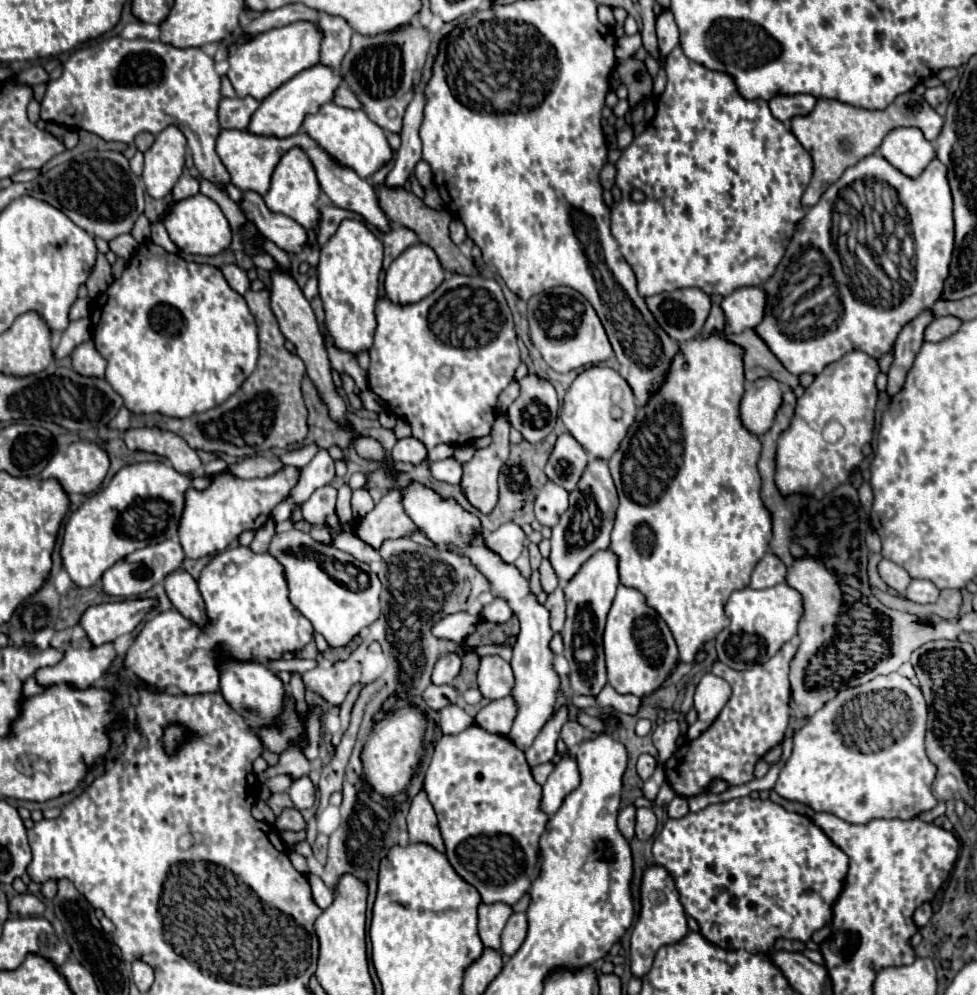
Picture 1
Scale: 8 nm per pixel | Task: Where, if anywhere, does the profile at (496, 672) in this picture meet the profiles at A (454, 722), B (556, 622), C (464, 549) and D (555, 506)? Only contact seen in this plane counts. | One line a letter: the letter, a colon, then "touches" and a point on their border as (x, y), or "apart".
A: apart
B: apart
C: touches (513, 676)
D: apart

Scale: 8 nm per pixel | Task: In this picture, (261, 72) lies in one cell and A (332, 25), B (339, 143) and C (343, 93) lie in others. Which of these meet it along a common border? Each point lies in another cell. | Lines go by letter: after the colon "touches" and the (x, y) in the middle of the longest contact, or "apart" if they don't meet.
A: touches (321, 41)
B: apart
C: apart

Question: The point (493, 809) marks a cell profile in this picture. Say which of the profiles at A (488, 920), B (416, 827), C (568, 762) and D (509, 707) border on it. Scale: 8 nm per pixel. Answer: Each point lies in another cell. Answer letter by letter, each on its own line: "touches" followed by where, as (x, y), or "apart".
A: touches (497, 902)
B: touches (436, 819)
C: touches (540, 804)
D: touches (488, 731)

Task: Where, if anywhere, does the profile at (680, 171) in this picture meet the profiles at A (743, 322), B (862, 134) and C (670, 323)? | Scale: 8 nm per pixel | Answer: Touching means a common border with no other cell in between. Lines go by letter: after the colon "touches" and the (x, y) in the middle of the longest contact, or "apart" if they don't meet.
A: touches (741, 287)
B: touches (812, 163)
C: touches (682, 287)

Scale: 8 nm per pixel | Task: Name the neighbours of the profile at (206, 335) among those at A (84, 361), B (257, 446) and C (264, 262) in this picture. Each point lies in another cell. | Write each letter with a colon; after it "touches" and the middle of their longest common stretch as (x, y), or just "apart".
A: touches (101, 355)
B: touches (229, 396)
C: apart

